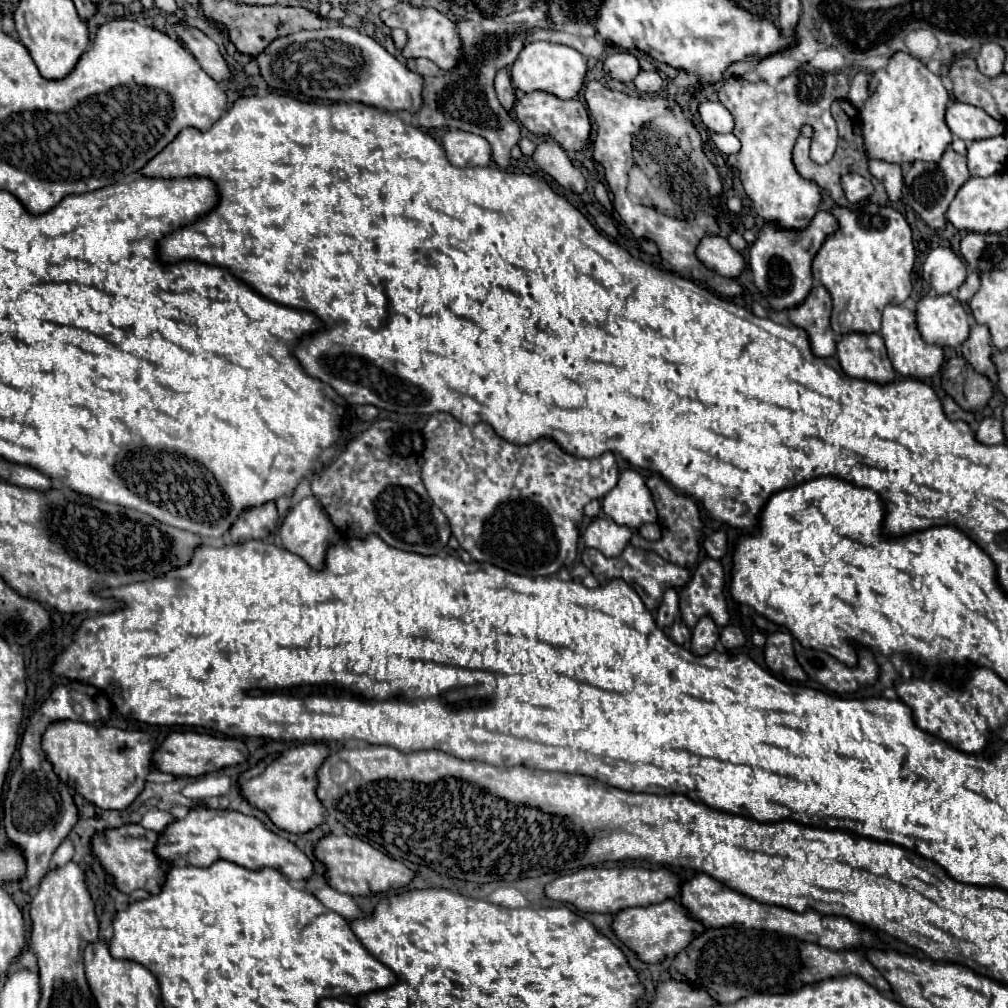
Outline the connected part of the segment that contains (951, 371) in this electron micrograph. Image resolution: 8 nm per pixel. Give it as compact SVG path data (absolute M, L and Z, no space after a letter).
M962 355L944 363L942 389L966 411L980 411L992 397L992 383L988 377L976 373Z

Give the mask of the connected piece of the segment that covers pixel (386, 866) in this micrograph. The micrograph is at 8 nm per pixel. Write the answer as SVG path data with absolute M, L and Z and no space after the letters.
M326 833L318 839L314 847L316 859L326 867L326 881L328 885L338 891L338 893L348 893L348 895L370 895L370 893L380 893L380 891L390 891L390 889L400 889L412 879L412 871L402 865L400 861L390 859L382 851L374 849L370 843L360 841L358 837L350 835L334 835Z

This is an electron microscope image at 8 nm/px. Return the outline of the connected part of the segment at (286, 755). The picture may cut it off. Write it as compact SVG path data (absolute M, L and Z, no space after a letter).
M302 743L272 757L260 759L254 767L240 773L240 793L256 809L264 811L270 821L290 833L306 833L320 825L326 817L326 809L316 797L316 769L328 757L330 749L320 743Z

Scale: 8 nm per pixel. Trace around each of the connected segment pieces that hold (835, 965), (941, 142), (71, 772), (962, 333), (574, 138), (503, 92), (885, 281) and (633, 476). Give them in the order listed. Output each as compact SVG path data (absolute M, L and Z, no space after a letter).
M744 927L704 931L672 959L668 971L676 981L686 981L704 989L716 1003L734 1003L752 993L790 993L808 983L844 977L850 973L890 995L888 981L868 963L862 951L832 951L780 933Z
M902 51L894 53L886 67L872 73L868 93L870 95L860 109L868 157L900 165L912 161L938 161L942 157L952 141L952 133L944 121L948 91L940 77L930 73L920 59Z
M72 720L51 724L41 741L54 773L100 809L126 809L136 799L144 787L144 777L152 769L150 753L154 745L154 739L144 731L122 731L118 727L96 727Z
M954 295L922 297L918 301L916 321L922 339L940 347L958 349L962 345L962 339L970 335L968 313Z
M532 91L520 97L514 105L518 121L534 135L548 135L556 139L566 151L580 151L586 147L590 137L590 119L586 107L578 99L558 99L546 91Z
M506 67L498 69L498 75L494 77L494 87L496 87L496 93L498 93L498 101L500 105L510 111L516 97L514 97L514 89L512 89L512 81L510 81L510 73Z
M874 201L860 203L860 213L858 205L834 205L830 213L836 217L838 229L824 239L812 261L812 273L832 295L832 329L838 335L852 331L878 333L884 307L888 303L900 305L912 293L916 251L910 225L900 211Z
M626 469L620 475L618 485L602 497L602 509L614 523L630 529L640 529L646 523L658 523L652 495L644 477L634 469Z

